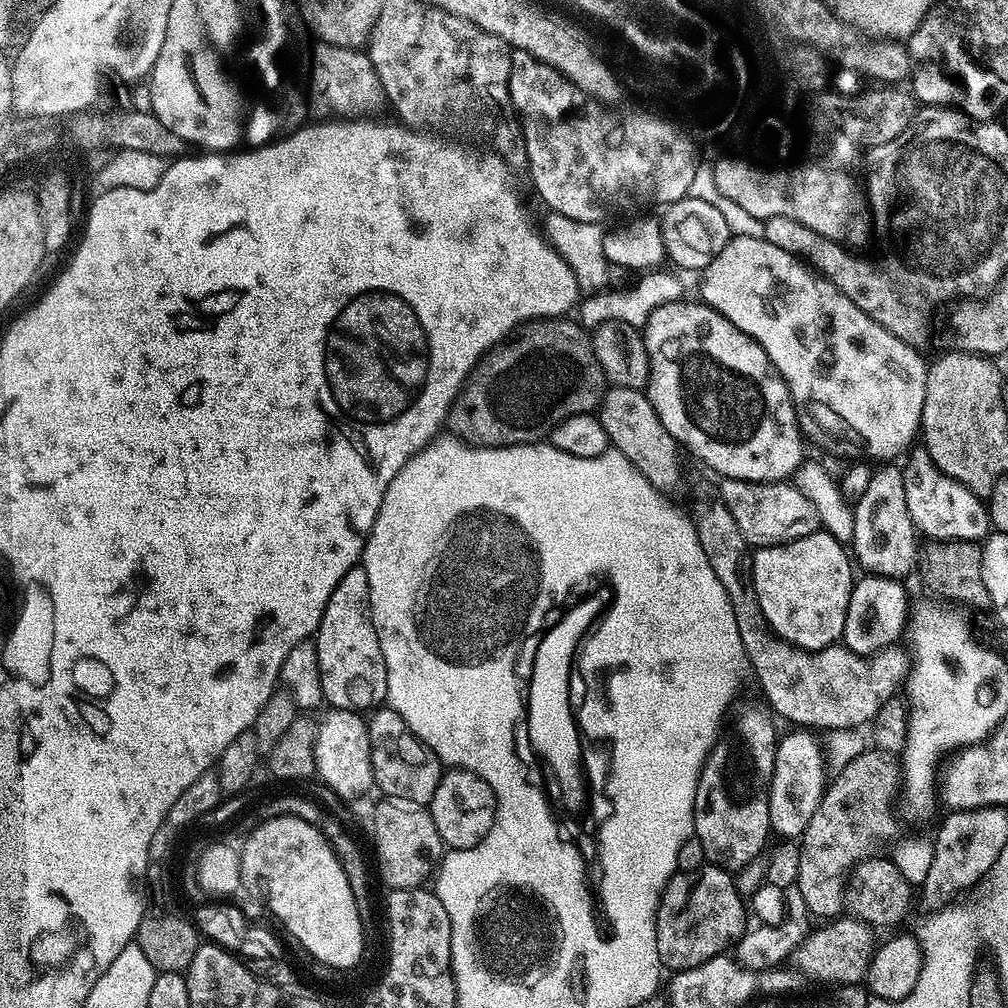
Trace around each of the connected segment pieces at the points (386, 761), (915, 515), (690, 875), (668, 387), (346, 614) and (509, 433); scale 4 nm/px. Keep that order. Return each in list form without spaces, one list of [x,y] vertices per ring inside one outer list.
[[[377,707],[367,717],[367,722],[375,787],[381,788],[383,795],[392,800],[408,801],[412,805],[431,805],[442,775],[440,759],[412,733],[410,726],[406,726],[404,719],[393,708]]]
[[[916,446],[907,453],[906,461],[902,464],[905,480],[906,506],[909,507],[910,518],[915,524],[917,533],[928,535],[929,541],[934,540],[971,540],[980,542],[989,535],[990,521],[988,519],[988,505],[981,497],[976,496],[962,482],[950,478],[942,470],[938,470],[930,454],[922,446]]]
[[[709,862],[693,872],[677,871],[669,878],[656,911],[656,941],[661,965],[665,969],[672,968],[673,973],[685,972],[710,962],[710,958],[725,955],[748,931],[748,918],[750,912],[745,897],[736,889],[731,871]]]
[[[677,302],[675,304],[667,304],[666,306],[658,306],[658,310],[654,314],[650,314],[650,318],[642,329],[646,354],[648,355],[648,386],[646,395],[654,406],[658,418],[662,418],[666,430],[670,430],[670,434],[676,440],[677,445],[687,455],[689,452],[690,455],[697,456],[706,467],[713,468],[718,474],[717,477],[730,480],[758,480],[761,482],[787,481],[789,477],[791,478],[796,473],[796,468],[802,459],[802,453],[800,453],[802,431],[799,425],[794,422],[791,394],[786,390],[784,379],[778,375],[776,368],[768,361],[768,355],[760,351],[760,345],[744,335],[742,330],[731,327],[728,321],[721,317],[720,313],[713,312],[703,302],[695,302],[696,304],[684,303]]]
[[[362,566],[349,570],[342,578],[342,582],[338,582],[334,594],[330,594],[314,639],[322,674],[322,694],[329,705],[342,710],[363,713],[364,708],[372,710],[387,701],[386,658],[382,658],[382,646],[378,646],[378,634],[374,630],[374,622],[370,614],[370,582]]]
[[[545,318],[521,324],[499,344],[492,345],[472,367],[472,372],[460,388],[447,423],[460,424],[458,436],[465,445],[474,448],[509,448],[515,444],[535,444],[543,441],[566,418],[574,414],[592,414],[600,407],[606,391],[606,381],[598,358],[594,358],[592,337],[575,319]]]

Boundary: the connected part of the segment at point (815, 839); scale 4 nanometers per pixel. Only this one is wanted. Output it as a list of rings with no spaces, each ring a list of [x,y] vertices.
[[[866,750],[858,758],[854,758],[851,762],[842,769],[839,769],[835,773],[836,776],[831,777],[830,783],[825,787],[824,796],[818,802],[818,810],[814,810],[814,818],[810,818],[810,826],[806,826],[804,835],[799,837],[798,843],[800,845],[800,865],[798,866],[798,878],[794,885],[795,891],[800,891],[800,900],[813,912],[816,916],[828,916],[824,918],[836,918],[845,911],[844,906],[844,886],[846,883],[846,873],[851,871],[853,865],[860,863],[861,860],[865,859],[873,851],[872,848],[876,844],[876,840],[880,840],[883,836],[888,836],[892,832],[892,808],[894,812],[894,800],[892,804],[892,795],[897,795],[898,789],[902,784],[902,772],[899,767],[896,768],[891,764],[891,759],[886,758],[885,753],[878,752],[875,750]]]

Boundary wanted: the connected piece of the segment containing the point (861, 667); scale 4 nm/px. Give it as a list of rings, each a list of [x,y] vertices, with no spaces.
[[[696,484],[692,488],[696,499],[694,523],[698,542],[706,554],[706,562],[718,574],[726,598],[734,610],[734,622],[738,622],[738,635],[742,637],[742,646],[748,659],[748,668],[756,675],[764,696],[768,699],[767,707],[777,717],[789,720],[792,726],[804,730],[824,728],[855,728],[857,730],[871,725],[872,720],[886,706],[886,702],[905,687],[910,656],[903,647],[891,646],[881,649],[871,656],[860,656],[839,643],[831,644],[822,650],[806,650],[786,642],[772,631],[758,606],[758,594],[752,585],[752,574],[746,553],[750,545],[748,539],[738,530],[734,514],[726,510],[719,491],[708,484]]]

